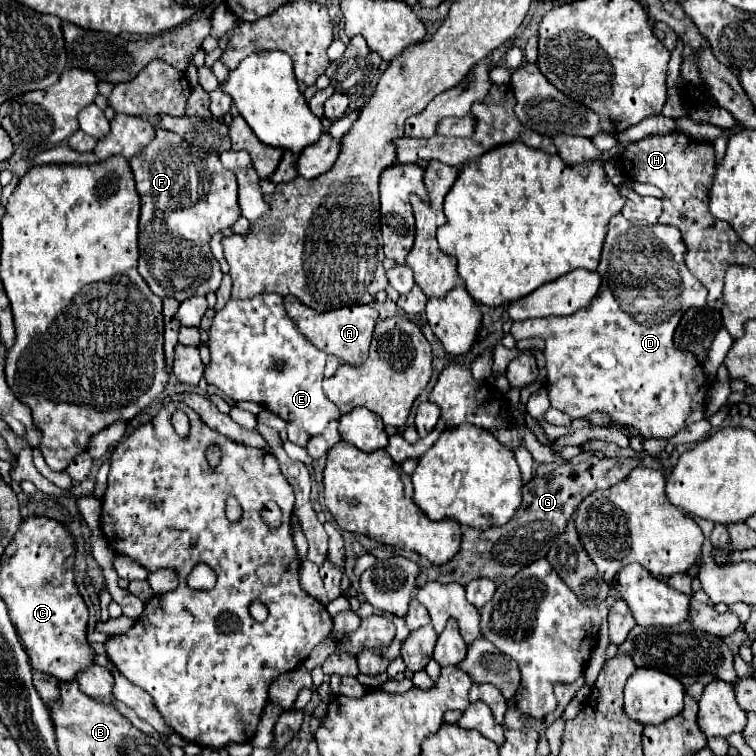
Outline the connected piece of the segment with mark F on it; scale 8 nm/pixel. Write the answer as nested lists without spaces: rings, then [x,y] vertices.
[[[156,128],[154,140],[140,150],[134,158],[130,158],[130,166],[134,172],[136,188],[142,198],[140,212],[140,234],[138,234],[138,272],[148,282],[150,290],[160,298],[176,298],[184,302],[192,296],[206,296],[208,292],[216,292],[222,280],[220,264],[210,250],[210,238],[230,228],[238,218],[238,182],[234,172],[228,172],[216,152],[200,152],[190,148],[186,140],[178,134]]]

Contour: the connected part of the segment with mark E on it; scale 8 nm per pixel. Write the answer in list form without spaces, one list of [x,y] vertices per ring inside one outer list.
[[[258,294],[248,300],[230,300],[222,310],[216,312],[212,326],[208,330],[210,340],[210,364],[206,366],[206,382],[222,390],[224,396],[234,400],[250,400],[260,404],[262,408],[274,412],[288,424],[294,424],[306,430],[310,436],[320,434],[328,422],[340,420],[342,412],[336,404],[332,404],[322,392],[322,378],[324,378],[324,364],[326,352],[316,348],[288,318],[284,308],[284,298],[280,294]]]

